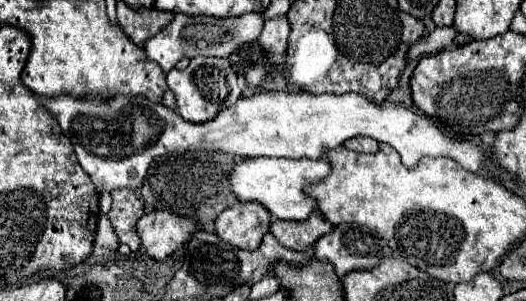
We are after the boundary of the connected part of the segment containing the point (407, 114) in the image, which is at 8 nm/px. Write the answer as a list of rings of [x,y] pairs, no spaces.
[[[259,91],[241,97],[235,105],[223,109],[207,123],[187,123],[177,111],[141,95],[115,95],[109,99],[57,95],[43,99],[41,105],[57,119],[59,127],[73,143],[79,165],[87,171],[99,193],[123,187],[139,189],[145,171],[153,159],[161,155],[183,155],[187,151],[203,149],[239,157],[321,159],[327,149],[341,147],[347,139],[359,135],[391,145],[407,167],[415,167],[421,157],[443,155],[481,177],[489,177],[481,165],[485,155],[477,145],[445,137],[421,111],[391,103],[375,105],[357,93],[311,95],[303,91]]]

